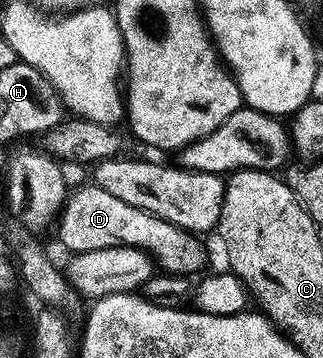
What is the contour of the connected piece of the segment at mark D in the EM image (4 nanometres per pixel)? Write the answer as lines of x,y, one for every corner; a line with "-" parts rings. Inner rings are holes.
97,185
82,187
69,196
60,216
60,225
61,223
62,243
68,250
74,251
75,256
109,247
135,247
153,256
163,272
178,277
191,276
190,273
202,267
202,249
193,234
173,227
147,212
129,207

